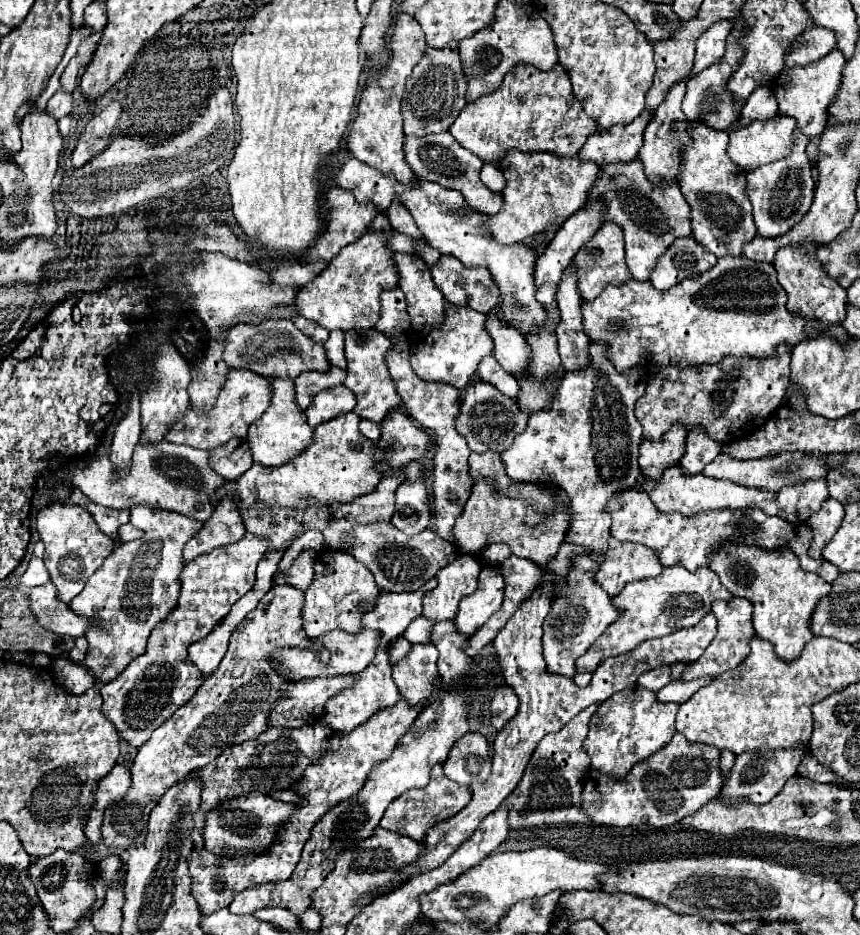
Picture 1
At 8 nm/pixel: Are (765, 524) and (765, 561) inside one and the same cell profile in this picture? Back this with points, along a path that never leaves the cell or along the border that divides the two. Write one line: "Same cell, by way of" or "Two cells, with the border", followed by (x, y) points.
Two cells, with the border (711, 562), (711, 555), (720, 552), (726, 542), (731, 542), (737, 545), (755, 546), (765, 551), (793, 552), (804, 570), (815, 572), (818, 576)

